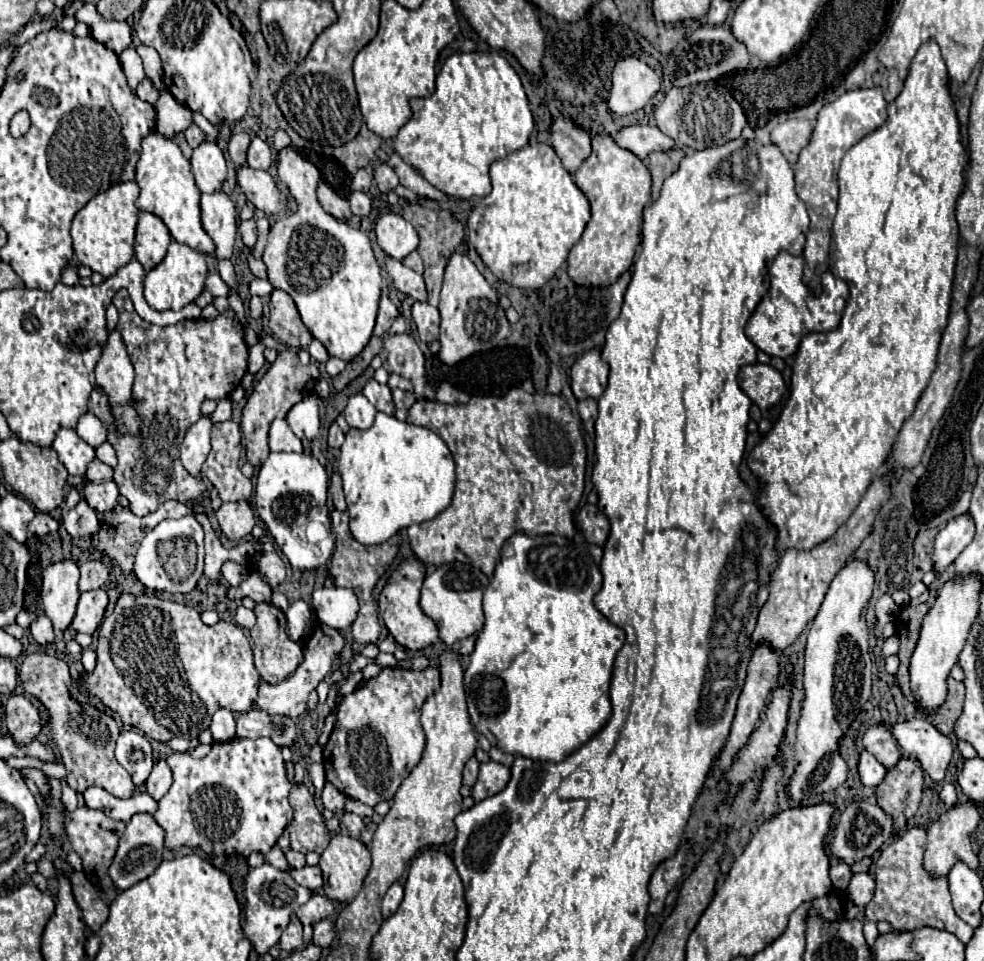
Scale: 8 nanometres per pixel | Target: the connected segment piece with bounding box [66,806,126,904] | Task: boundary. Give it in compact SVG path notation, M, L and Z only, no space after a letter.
M80 806L76 808L72 814L70 814L70 820L66 824L66 834L68 834L68 840L74 848L74 852L82 858L82 864L84 864L84 872L88 876L88 880L98 888L102 900L106 904L110 904L114 898L116 898L116 890L112 886L112 880L108 878L108 866L116 854L116 848L118 848L118 840L124 832L124 822L116 822L112 818L108 818L104 812L100 810L92 810L88 806Z

